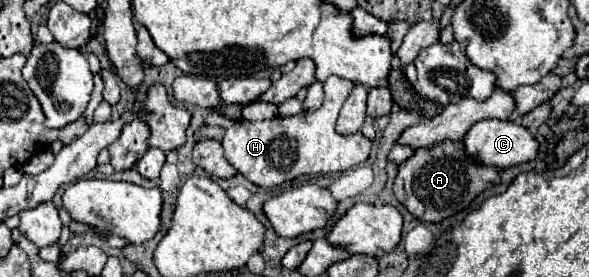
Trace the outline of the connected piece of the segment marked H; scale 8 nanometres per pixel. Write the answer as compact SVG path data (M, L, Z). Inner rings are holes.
M331 75L323 85L325 85L325 101L317 111L301 111L291 117L233 123L221 141L225 149L225 159L245 179L249 179L253 185L259 187L275 187L299 175L347 171L367 161L371 141L363 133L339 135L335 131L339 109L345 103L347 95L351 93L353 83L337 75Z

